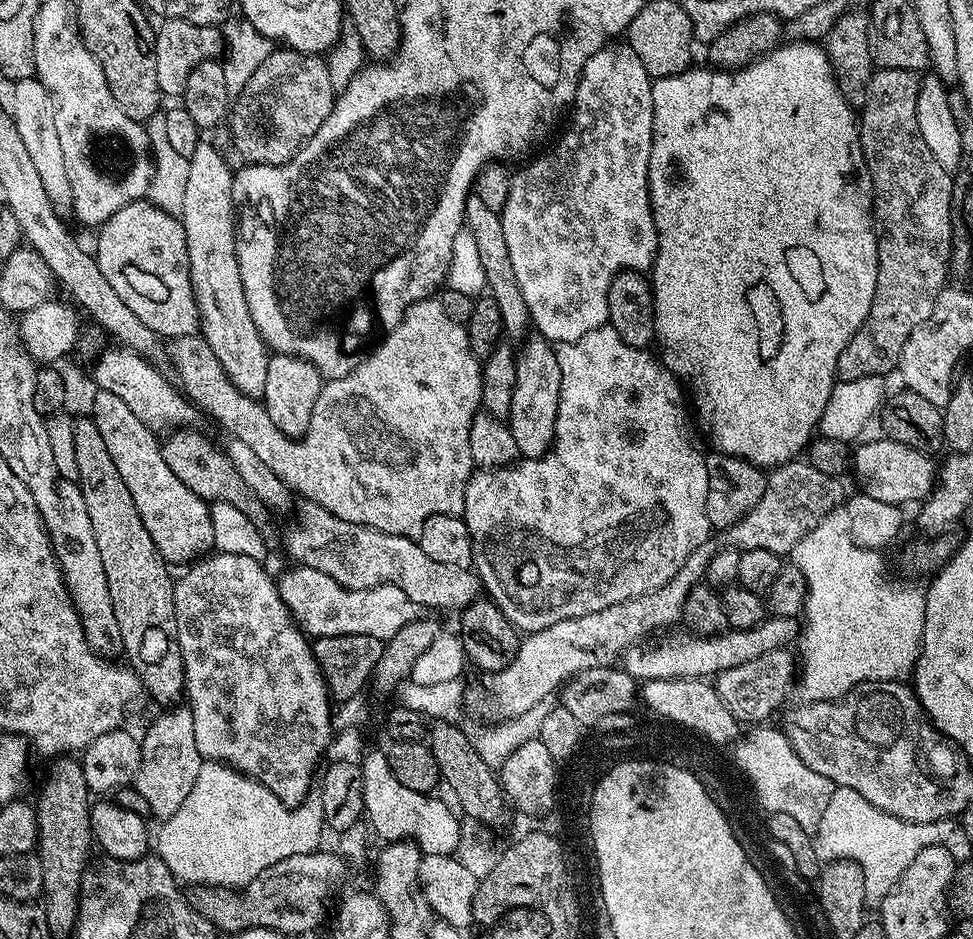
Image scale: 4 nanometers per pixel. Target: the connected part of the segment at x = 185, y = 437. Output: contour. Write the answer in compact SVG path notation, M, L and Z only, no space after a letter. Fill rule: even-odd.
M195 427L177 428L163 437L160 446L162 458L166 458L166 466L170 466L173 481L186 486L189 492L198 494L203 500L236 506L256 528L267 529L270 510L260 501L258 494L254 494L254 490L246 486L246 481L238 475L238 470L234 470L227 451L221 445L219 448L210 437L196 431Z

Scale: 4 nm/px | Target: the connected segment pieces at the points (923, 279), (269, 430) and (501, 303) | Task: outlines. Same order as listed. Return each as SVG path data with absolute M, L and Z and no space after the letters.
M876 68L872 73L868 89L864 95L864 102L858 112L858 127L860 130L860 149L864 152L864 161L868 167L868 173L872 179L872 210L874 213L874 224L878 229L876 237L876 245L878 246L878 282L874 290L874 302L870 306L870 314L866 314L866 322L862 322L862 326L854 334L854 338L850 338L850 342L846 346L846 350L842 350L842 354L838 358L838 366L836 374L840 380L853 380L854 378L870 378L871 376L887 377L888 371L895 369L900 363L900 355L902 354L902 346L906 346L906 338L910 338L910 334L914 334L914 330L918 330L918 326L922 326L922 322L926 322L926 318L930 318L930 314L934 310L934 302L938 298L938 294L946 286L944 280L948 276L948 259L954 256L954 245L952 242L952 185L950 173L942 166L938 166L938 162L934 158L934 154L930 154L930 149L926 147L926 142L922 142L922 134L918 134L918 86L920 85L920 76L910 70L894 70L893 68Z
M436 298L414 302L405 310L404 317L400 319L400 324L391 328L385 336L388 337L380 345L377 343L361 359L358 367L350 370L350 374L346 374L337 380L328 380L321 387L318 402L314 402L314 414L310 414L310 430L306 430L306 434L299 438L282 434L282 430L278 430L278 426L274 426L270 414L266 414L263 403L257 397L242 394L242 390L238 390L238 386L234 386L234 382L230 382L226 370L222 370L218 358L214 358L214 352L210 350L210 346L203 336L199 334L177 336L171 341L170 352L172 348L172 364L176 367L177 376L175 376L175 379L188 399L196 405L201 413L209 412L229 432L227 435L231 439L247 442L253 448L254 454L258 454L258 458L262 458L262 462L266 462L266 466L270 466L270 470L274 470L274 474L278 474L278 478L282 478L282 482L288 485L297 497L314 502L330 514L334 514L351 524L361 524L367 528L373 528L379 532L394 534L395 536L419 538L422 534L422 526L426 526L426 518L430 518L434 514L464 515L466 486L474 471L472 455L470 454L470 422L474 422L477 412L481 411L482 408L480 402L482 398L481 361L472 352L472 347L468 341L467 327L458 322L453 322L443 312L440 301Z
M469 195L464 207L466 231L474 234L474 242L478 245L478 255L482 261L482 270L486 274L486 292L494 298L500 311L500 327L503 335L511 342L521 343L529 333L530 321L526 298L518 287L518 278L514 278L514 265L510 259L510 249L506 247L506 237L502 235L502 222L499 212L490 210L490 206L482 203L482 198Z

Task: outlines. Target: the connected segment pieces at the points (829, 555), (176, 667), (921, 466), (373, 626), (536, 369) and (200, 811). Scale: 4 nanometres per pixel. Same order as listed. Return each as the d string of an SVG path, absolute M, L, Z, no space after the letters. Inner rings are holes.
M839 511L831 512L826 518L822 518L822 522L818 522L818 526L814 526L814 530L810 530L810 534L806 534L806 538L802 538L802 542L798 542L798 546L792 548L791 563L795 564L798 570L802 570L806 589L802 613L803 628L798 639L798 647L800 646L800 652L798 651L798 688L804 691L803 699L805 701L839 700L840 697L847 695L852 688L858 687L859 684L865 684L867 680L899 680L915 669L916 660L920 657L920 643L924 637L926 598L924 592L921 589L916 589L914 585L907 584L904 580L891 580L888 577L888 568L884 565L884 555L883 551L864 548L860 544L856 544L850 534L847 515L841 514Z
M90 418L76 420L74 426L74 454L78 457L78 483L82 502L86 502L86 514L90 514L90 526L94 526L94 538L98 542L98 550L102 554L102 570L106 570L106 586L110 586L110 602L114 606L114 618L118 618L118 626L124 643L122 652L136 677L140 680L141 689L157 700L160 706L176 706L185 699L184 663L182 650L178 646L178 626L174 610L174 576L171 576L170 565L162 558L158 546L154 546L153 529L148 529L144 521L141 505L130 490L126 490L126 482L122 482L122 474L118 474L118 466L114 466L114 458L110 458L110 450L106 450L106 441L98 426Z
M888 437L872 440L860 445L852 454L852 472L856 474L863 488L863 495L890 505L907 506L927 499L936 481L937 465L927 453L914 450Z
M292 566L289 572L284 572L278 576L278 587L282 602L288 607L292 619L300 625L301 632L312 638L370 634L370 638L386 641L394 638L394 634L398 634L398 630L402 630L402 626L406 626L406 622L414 622L422 614L421 606L414 603L410 598L406 598L406 594L402 594L402 590L398 590L398 586L379 584L364 590L350 590L343 588L338 582L334 582L334 578L330 578L330 574L322 574L322 570L303 566Z
M539 334L529 335L516 357L514 402L510 404L510 414L506 418L523 459L536 460L539 456L545 456L552 447L552 441L556 438L556 415L561 386L562 374L556 348Z
M215 762L201 763L198 770L198 779L194 782L194 790L190 790L190 794L186 794L186 802L182 802L181 808L168 820L163 821L159 827L160 829L157 832L155 829L154 832L155 855L159 856L162 862L166 862L169 873L173 877L176 875L181 880L181 882L179 881L181 885L196 884L195 886L243 886L249 884L251 880L258 878L270 866L282 862L282 858L290 858L294 854L310 854L317 851L321 847L320 835L326 832L324 815L322 814L322 806L319 799L309 798L303 804L297 804L295 808L288 808L274 793L266 790L266 786L262 786L260 781L252 780L249 776L243 776L241 772L237 772L235 768L228 767L227 764L218 764Z

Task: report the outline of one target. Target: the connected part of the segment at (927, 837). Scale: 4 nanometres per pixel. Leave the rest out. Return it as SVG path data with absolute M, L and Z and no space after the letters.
M840 786L832 794L814 835L815 852L819 860L825 863L831 863L833 860L852 860L856 863L862 870L862 878L866 886L866 901L879 902L892 891L893 886L902 878L902 874L906 874L906 866L910 866L910 862L914 862L914 858L918 858L919 852L926 850L926 846L948 844L951 841L952 826L954 828L952 820L910 822L891 816L870 806L870 802L866 802L866 798L862 798L862 794L858 794L856 790Z

